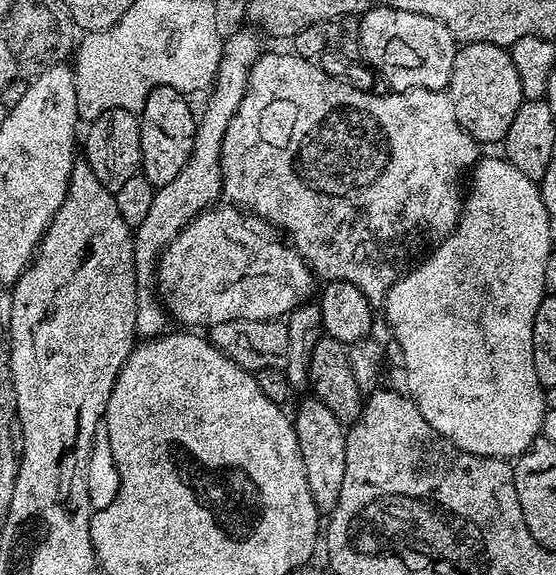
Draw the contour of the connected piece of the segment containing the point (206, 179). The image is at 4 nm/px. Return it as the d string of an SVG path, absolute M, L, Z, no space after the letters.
M244 27L238 33L224 38L221 46L221 62L217 68L217 77L208 90L209 102L205 110L200 110L197 130L195 131L195 147L191 151L191 159L171 179L171 183L160 186L151 199L151 212L139 223L133 233L133 266L137 276L137 331L142 338L156 337L166 332L167 314L160 302L155 299L155 274L157 261L161 252L169 246L171 239L192 217L204 209L218 204L221 191L221 148L223 135L227 133L227 123L231 115L239 107L247 89L247 79L251 67L263 52L262 38L252 28Z

